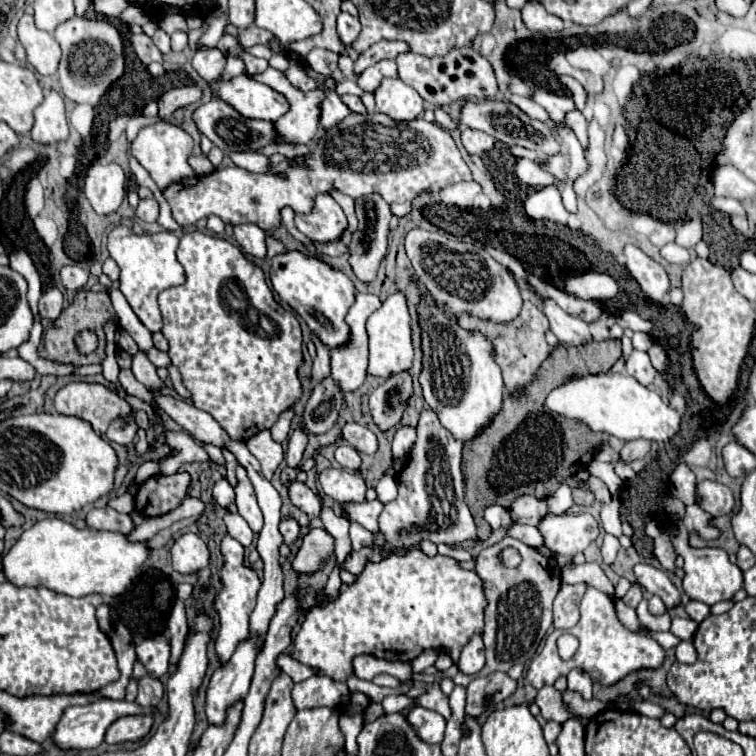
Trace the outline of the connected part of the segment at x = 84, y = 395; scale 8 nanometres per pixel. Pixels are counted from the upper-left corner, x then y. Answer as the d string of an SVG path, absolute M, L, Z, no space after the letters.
M72 381L62 387L56 393L54 407L62 415L76 415L86 419L98 433L104 433L116 417L132 413L130 405L116 391L84 381Z

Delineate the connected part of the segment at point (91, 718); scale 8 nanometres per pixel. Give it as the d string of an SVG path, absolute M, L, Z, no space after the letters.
M104 699L102 703L92 703L84 707L70 707L66 715L62 715L62 723L58 723L58 731L54 735L54 741L62 749L94 749L104 741L106 729L120 717L126 715L154 715L158 709L156 707L142 707L138 703L128 703L128 701L114 701L114 699Z

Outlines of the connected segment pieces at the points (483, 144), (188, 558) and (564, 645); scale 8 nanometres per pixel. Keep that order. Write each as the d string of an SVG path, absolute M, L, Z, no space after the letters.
M468 127L462 129L462 145L472 155L482 155L482 153L490 151L494 147L494 143L496 143L496 139L486 135L484 131L468 129Z
M186 533L176 539L172 545L172 565L178 573L198 573L200 569L208 567L210 551L206 543L196 533Z
M564 634L557 641L559 655L563 660L573 656L579 646L578 639L572 634Z

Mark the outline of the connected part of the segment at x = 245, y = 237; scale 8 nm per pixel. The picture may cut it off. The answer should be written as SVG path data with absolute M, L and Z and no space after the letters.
M240 223L234 225L234 239L242 245L242 249L254 257L264 257L266 255L266 245L264 245L264 231L254 225L254 223Z

